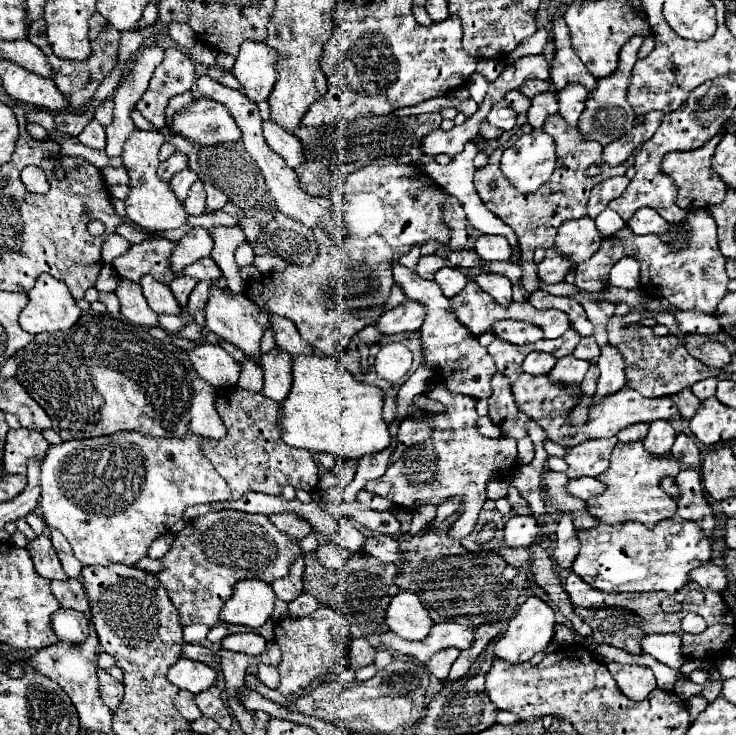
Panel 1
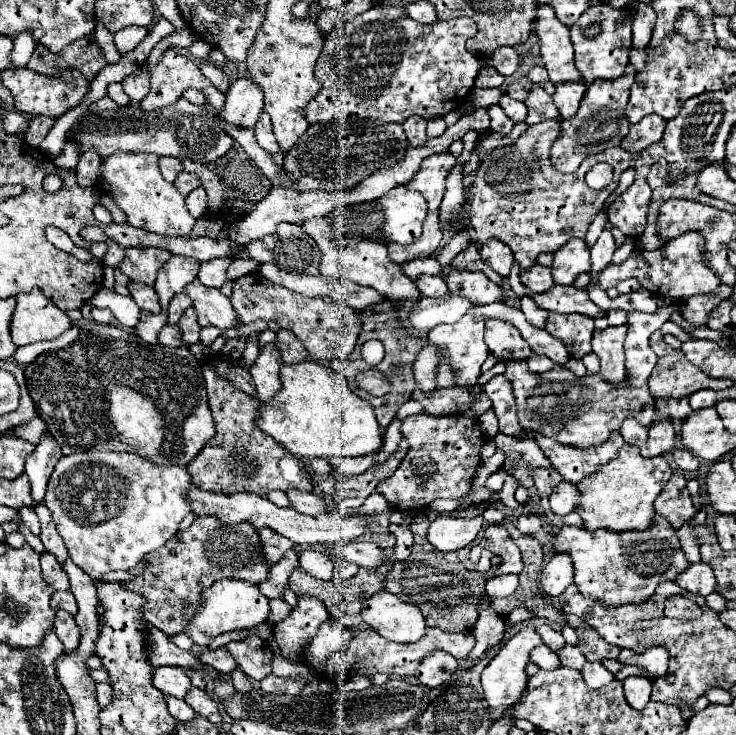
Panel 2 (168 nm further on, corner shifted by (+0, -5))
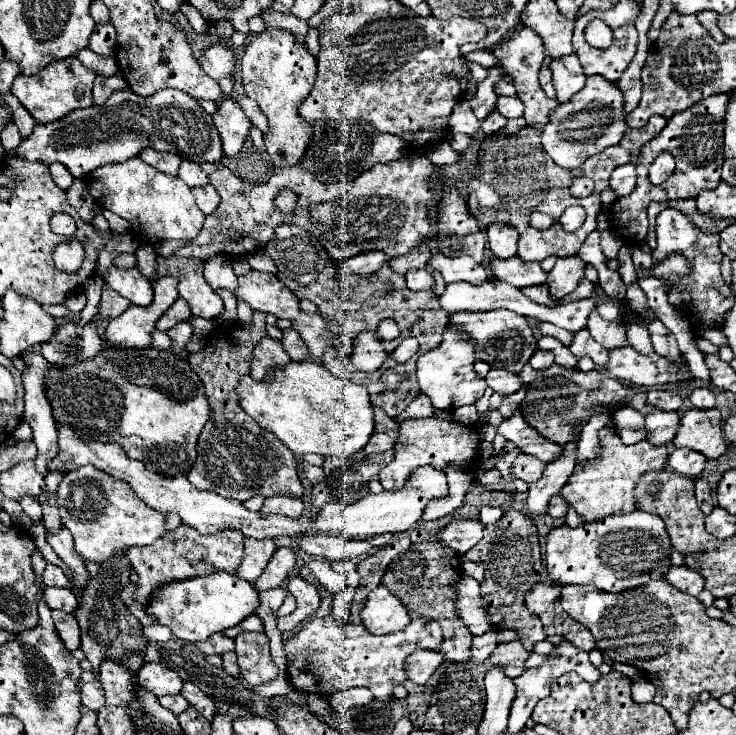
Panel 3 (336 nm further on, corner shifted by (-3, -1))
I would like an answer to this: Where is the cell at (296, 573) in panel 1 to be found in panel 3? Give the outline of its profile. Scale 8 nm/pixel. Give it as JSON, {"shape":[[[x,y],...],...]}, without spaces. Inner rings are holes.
{"shape":[[[279,547],[273,557],[269,559],[265,571],[261,573],[261,577],[253,583],[253,587],[257,591],[267,591],[267,589],[275,589],[281,587],[285,583],[285,579],[289,577],[291,569],[295,567],[295,553],[291,549]]]}

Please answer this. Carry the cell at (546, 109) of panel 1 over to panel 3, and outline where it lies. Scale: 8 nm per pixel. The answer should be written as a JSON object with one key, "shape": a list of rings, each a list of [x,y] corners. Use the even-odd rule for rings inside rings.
{"shape":[[[523,27],[519,31],[515,31],[511,37],[507,37],[505,41],[501,41],[499,45],[495,45],[491,49],[491,53],[499,59],[499,65],[503,69],[505,75],[509,75],[513,79],[513,85],[517,89],[517,97],[523,101],[525,105],[525,121],[529,127],[535,127],[535,129],[543,129],[543,125],[547,125],[547,115],[551,109],[555,109],[555,105],[559,105],[559,101],[555,99],[549,99],[545,97],[545,93],[539,89],[539,69],[541,69],[541,63],[543,63],[543,57],[547,55],[545,53],[545,47],[543,47],[543,41],[541,37],[529,29],[529,27]]]}

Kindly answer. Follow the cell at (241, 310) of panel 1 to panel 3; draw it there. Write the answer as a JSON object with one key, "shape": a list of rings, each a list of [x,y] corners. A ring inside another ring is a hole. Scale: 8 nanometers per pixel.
{"shape":[[[157,257],[157,271],[155,277],[149,281],[159,281],[161,277],[175,277],[179,281],[177,291],[179,297],[187,301],[193,315],[203,319],[213,319],[221,315],[223,301],[221,297],[205,283],[203,277],[203,263],[195,259],[181,259],[181,257]]]}

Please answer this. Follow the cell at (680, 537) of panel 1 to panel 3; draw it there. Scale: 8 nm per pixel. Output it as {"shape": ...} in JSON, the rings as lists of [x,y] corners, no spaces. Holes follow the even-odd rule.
{"shape":[[[633,511],[583,523],[577,529],[555,527],[547,535],[547,577],[559,585],[593,585],[599,591],[621,593],[649,579],[665,577],[671,567],[669,535],[661,517]]]}

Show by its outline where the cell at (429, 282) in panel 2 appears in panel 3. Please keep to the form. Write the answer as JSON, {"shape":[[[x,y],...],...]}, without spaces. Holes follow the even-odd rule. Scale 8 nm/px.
{"shape":[[[425,269],[407,271],[405,273],[405,281],[407,281],[407,287],[411,291],[431,291],[431,285],[433,285],[433,277]]]}

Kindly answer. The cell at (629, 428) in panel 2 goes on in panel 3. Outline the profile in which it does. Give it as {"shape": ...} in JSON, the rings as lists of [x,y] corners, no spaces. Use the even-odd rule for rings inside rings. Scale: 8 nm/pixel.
{"shape":[[[619,407],[615,413],[613,413],[613,421],[619,429],[637,429],[637,427],[643,427],[643,413],[637,411],[637,409],[631,409],[631,407]]]}

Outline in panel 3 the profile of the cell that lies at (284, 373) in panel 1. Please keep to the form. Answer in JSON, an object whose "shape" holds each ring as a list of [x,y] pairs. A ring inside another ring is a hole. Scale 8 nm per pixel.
{"shape":[[[263,337],[259,345],[253,349],[253,359],[251,359],[251,377],[253,379],[263,379],[271,367],[275,365],[287,365],[291,357],[283,349],[281,341],[275,341],[271,337]]]}

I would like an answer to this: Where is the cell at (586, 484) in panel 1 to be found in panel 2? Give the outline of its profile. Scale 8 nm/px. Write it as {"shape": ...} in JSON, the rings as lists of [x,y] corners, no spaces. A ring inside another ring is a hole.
{"shape":[[[562,481],[550,495],[550,507],[556,515],[568,515],[570,511],[576,509],[580,501],[580,491],[576,489],[576,485]]]}

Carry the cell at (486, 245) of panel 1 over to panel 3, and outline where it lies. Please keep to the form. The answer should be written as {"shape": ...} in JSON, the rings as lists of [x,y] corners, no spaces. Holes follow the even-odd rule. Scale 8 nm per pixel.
{"shape":[[[491,223],[491,225],[487,225],[487,239],[489,239],[491,253],[501,257],[501,259],[509,259],[517,253],[519,233],[509,223]]]}

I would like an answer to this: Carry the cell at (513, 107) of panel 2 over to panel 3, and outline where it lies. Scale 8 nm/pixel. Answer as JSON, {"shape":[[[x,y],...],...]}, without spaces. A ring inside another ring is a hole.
{"shape":[[[499,97],[497,99],[497,111],[507,119],[523,117],[523,103],[517,97]]]}

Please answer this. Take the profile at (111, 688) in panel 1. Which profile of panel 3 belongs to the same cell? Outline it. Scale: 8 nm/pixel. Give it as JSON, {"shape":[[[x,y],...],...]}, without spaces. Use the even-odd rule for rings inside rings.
{"shape":[[[85,671],[79,677],[77,689],[79,689],[79,695],[81,695],[81,703],[87,709],[99,711],[103,707],[103,685],[99,683],[99,679],[91,671]]]}

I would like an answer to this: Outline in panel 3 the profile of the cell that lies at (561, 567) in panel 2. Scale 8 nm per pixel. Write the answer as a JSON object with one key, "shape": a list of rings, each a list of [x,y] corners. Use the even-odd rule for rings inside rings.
{"shape":[[[537,583],[533,589],[525,595],[525,605],[533,615],[539,615],[549,609],[549,605],[559,597],[561,585],[551,585],[551,583]]]}

